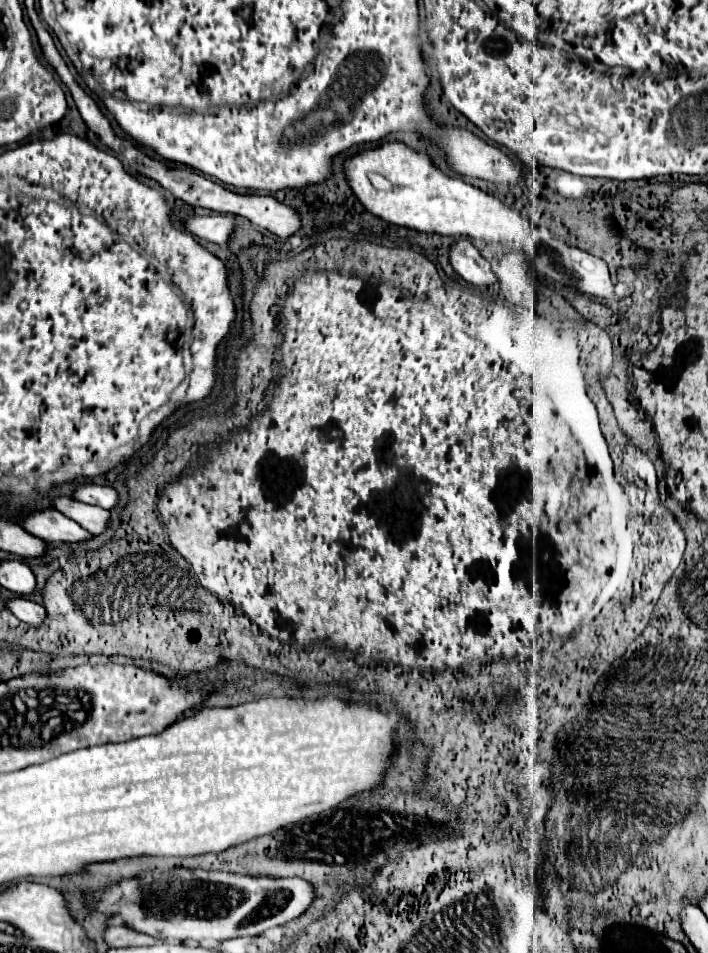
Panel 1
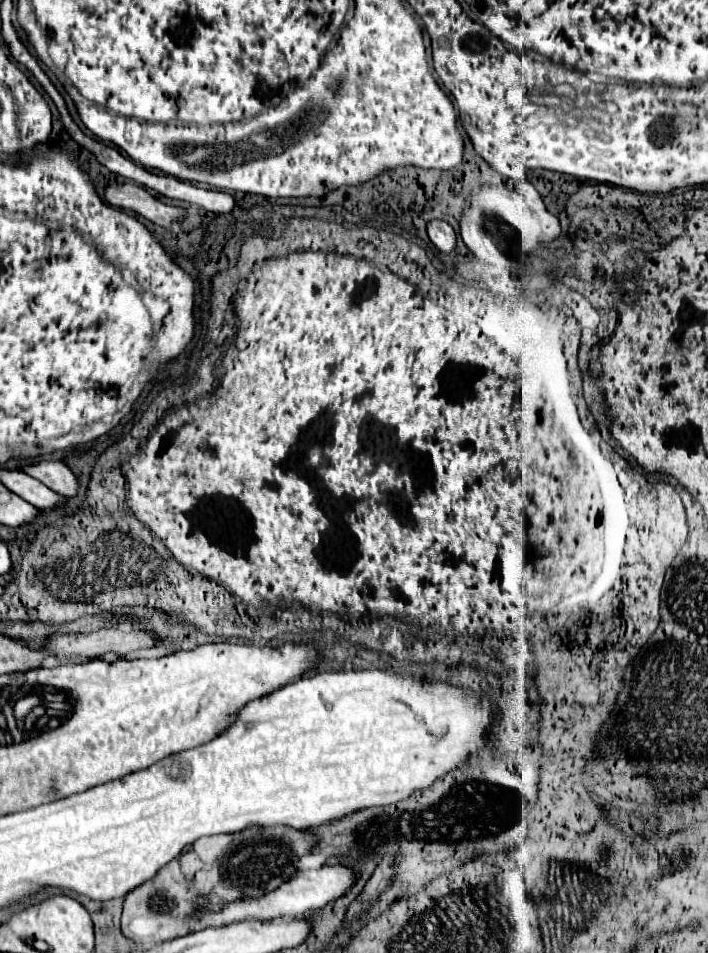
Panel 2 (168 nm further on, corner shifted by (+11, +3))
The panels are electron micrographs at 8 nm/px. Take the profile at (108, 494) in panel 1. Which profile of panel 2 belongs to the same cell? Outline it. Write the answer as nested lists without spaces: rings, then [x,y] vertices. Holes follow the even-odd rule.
[[[39,462],[35,466],[25,466],[23,470],[65,498],[77,496],[79,480],[63,462]]]

